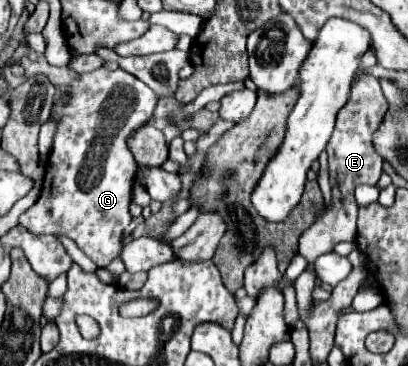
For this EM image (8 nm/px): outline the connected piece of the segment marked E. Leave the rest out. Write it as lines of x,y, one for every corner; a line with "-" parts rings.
360,75
354,83
352,93
344,109
338,113
338,121
334,133
328,141
328,171
330,171
330,185
332,185
332,205
324,209
324,213
316,219
316,223
302,233
298,241
298,253
314,263
320,255
334,249
340,241
354,241
356,237
356,215
358,205
354,199
354,189
362,183
376,185
382,175
382,157
374,151
372,133
378,129
380,121
388,111
388,101
380,89
380,83
372,75

